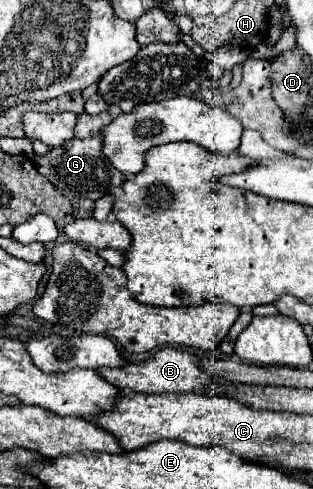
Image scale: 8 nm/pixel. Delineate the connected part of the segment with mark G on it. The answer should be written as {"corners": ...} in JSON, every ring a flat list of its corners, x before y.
{"corners":[[92,136,92,138,72,138,68,140,64,146,58,148,50,148,48,154,44,156,36,156,34,158,36,170,56,188,90,198,90,200,98,200,100,196,108,194,110,188,114,186,122,186,124,176,110,166,110,162,104,162,104,154,100,154,100,136]]}

